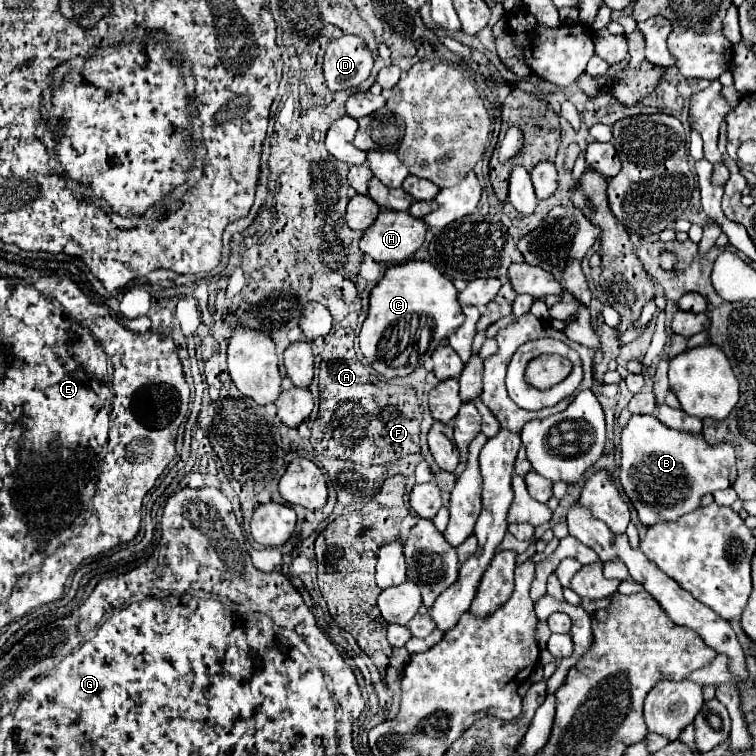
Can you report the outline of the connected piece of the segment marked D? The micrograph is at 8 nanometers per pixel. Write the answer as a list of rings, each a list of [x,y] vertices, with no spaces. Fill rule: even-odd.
[[[343,35],[329,43],[323,71],[331,91],[343,91],[361,85],[373,67],[371,51],[357,35]]]

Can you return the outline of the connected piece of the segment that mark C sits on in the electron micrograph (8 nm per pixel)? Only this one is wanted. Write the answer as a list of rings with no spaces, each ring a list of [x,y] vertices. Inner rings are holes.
[[[407,261],[393,265],[373,287],[369,315],[363,321],[359,339],[361,353],[383,377],[405,377],[433,353],[447,333],[465,321],[457,301],[455,285],[427,261]]]

